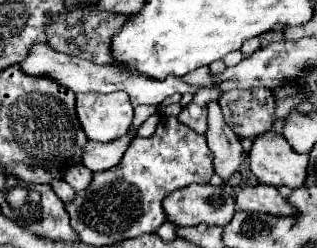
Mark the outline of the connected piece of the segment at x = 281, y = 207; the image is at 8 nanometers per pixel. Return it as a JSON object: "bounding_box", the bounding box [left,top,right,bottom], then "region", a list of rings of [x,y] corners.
{"bounding_box":[236,186,296,214],"region":[[[242,186],[242,196],[236,196],[236,206],[244,212],[266,212],[266,214],[296,214],[296,210],[278,194],[274,186]]]}

